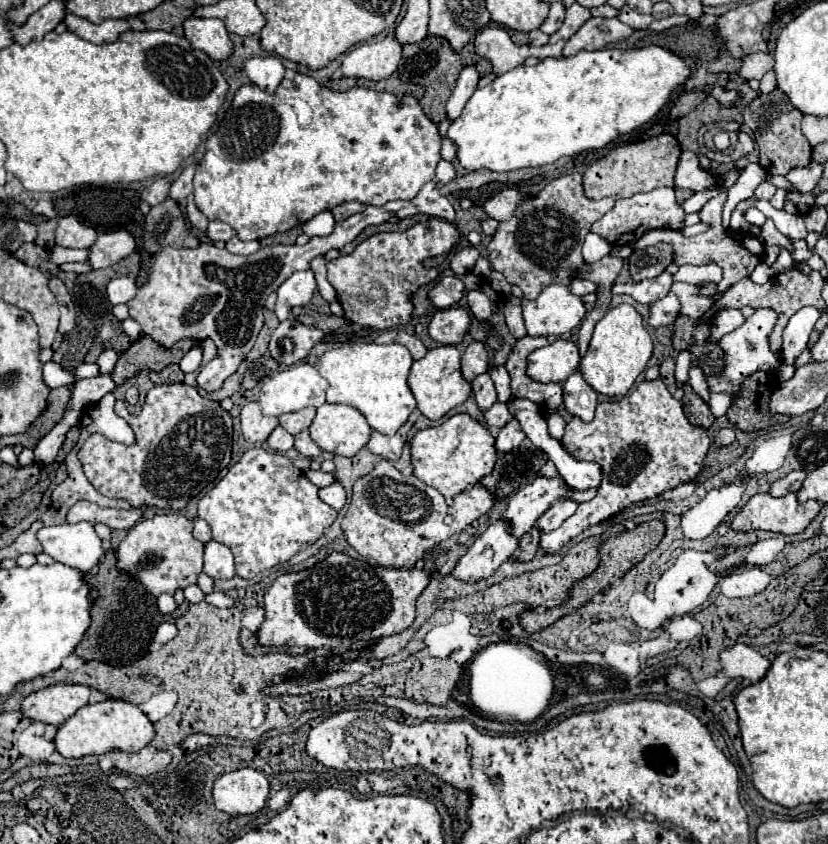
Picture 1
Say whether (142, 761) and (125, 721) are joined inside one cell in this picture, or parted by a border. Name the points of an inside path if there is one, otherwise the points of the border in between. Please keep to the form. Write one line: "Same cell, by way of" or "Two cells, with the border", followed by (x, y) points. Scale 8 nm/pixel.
Two cells, with the border (108, 754), (115, 750), (137, 753), (143, 750), (145, 746), (150, 745)

